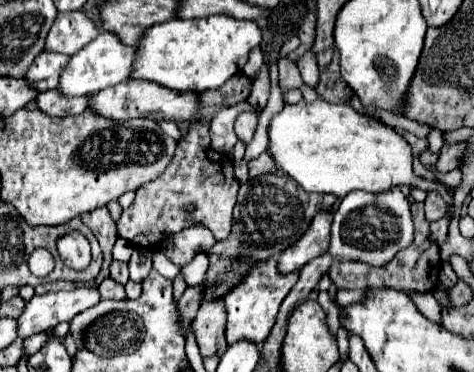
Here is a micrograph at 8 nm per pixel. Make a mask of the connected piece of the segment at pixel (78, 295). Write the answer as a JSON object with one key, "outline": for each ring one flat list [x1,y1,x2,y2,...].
{"outline":[[75,287,71,291,49,291,35,295,27,301,23,315,17,319,21,325,19,337,31,337,63,321,71,321,77,313,97,305,101,293,97,287]]}

